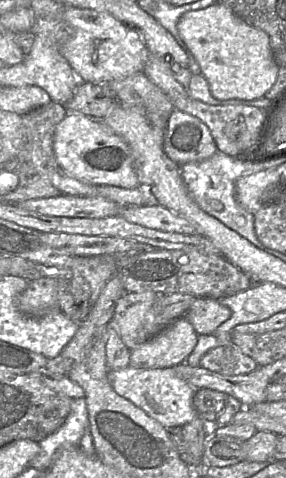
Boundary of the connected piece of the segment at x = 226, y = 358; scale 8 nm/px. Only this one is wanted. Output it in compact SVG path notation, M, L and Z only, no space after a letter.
M228 340L226 344L208 351L202 357L200 366L221 375L236 376L250 373L258 365Z

